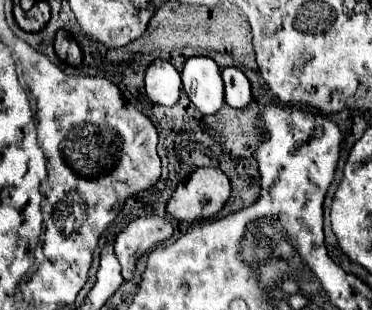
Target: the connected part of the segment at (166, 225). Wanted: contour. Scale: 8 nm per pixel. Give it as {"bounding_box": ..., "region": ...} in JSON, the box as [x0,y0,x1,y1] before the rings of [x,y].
{"bounding_box":[114,214,174,280],"region":[[[148,214],[148,216],[136,218],[134,222],[130,222],[116,236],[116,242],[114,242],[114,252],[122,264],[124,280],[132,278],[134,266],[144,252],[148,252],[156,244],[172,238],[172,234],[174,234],[172,220],[162,218],[158,214]]]}

